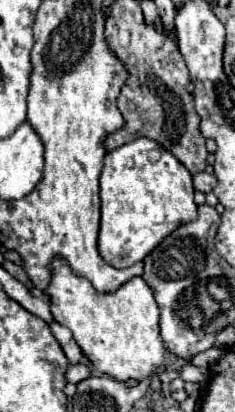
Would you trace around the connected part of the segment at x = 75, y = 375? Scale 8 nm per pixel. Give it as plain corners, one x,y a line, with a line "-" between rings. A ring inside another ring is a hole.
77,363
77,365
69,365
65,371
65,379
67,383
79,383
83,379
87,379
91,375
91,369
85,363

